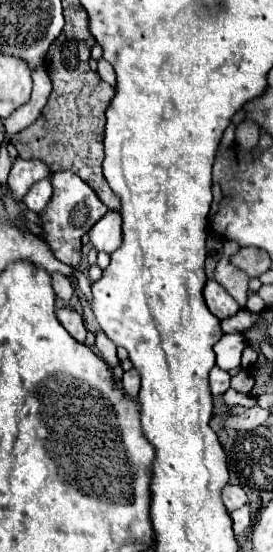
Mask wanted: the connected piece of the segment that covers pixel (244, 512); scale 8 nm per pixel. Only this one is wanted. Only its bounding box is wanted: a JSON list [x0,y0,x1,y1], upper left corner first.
[230,505,250,535]

